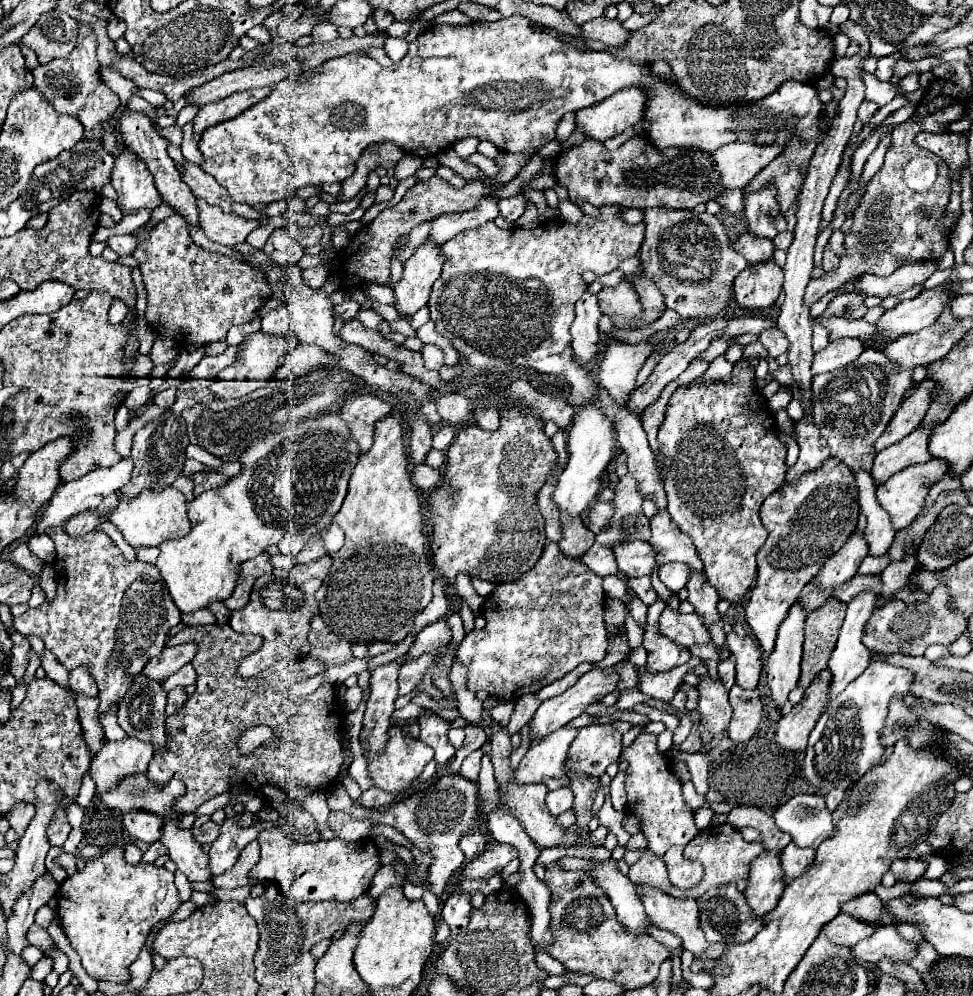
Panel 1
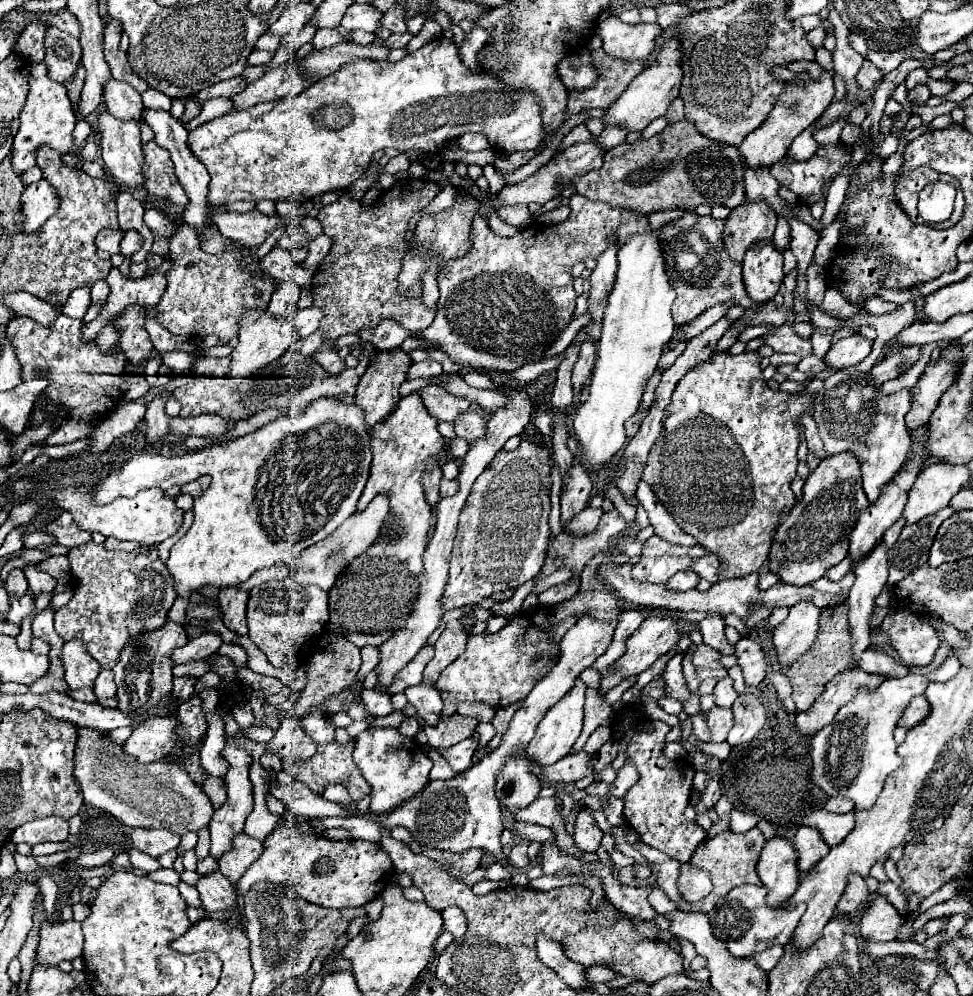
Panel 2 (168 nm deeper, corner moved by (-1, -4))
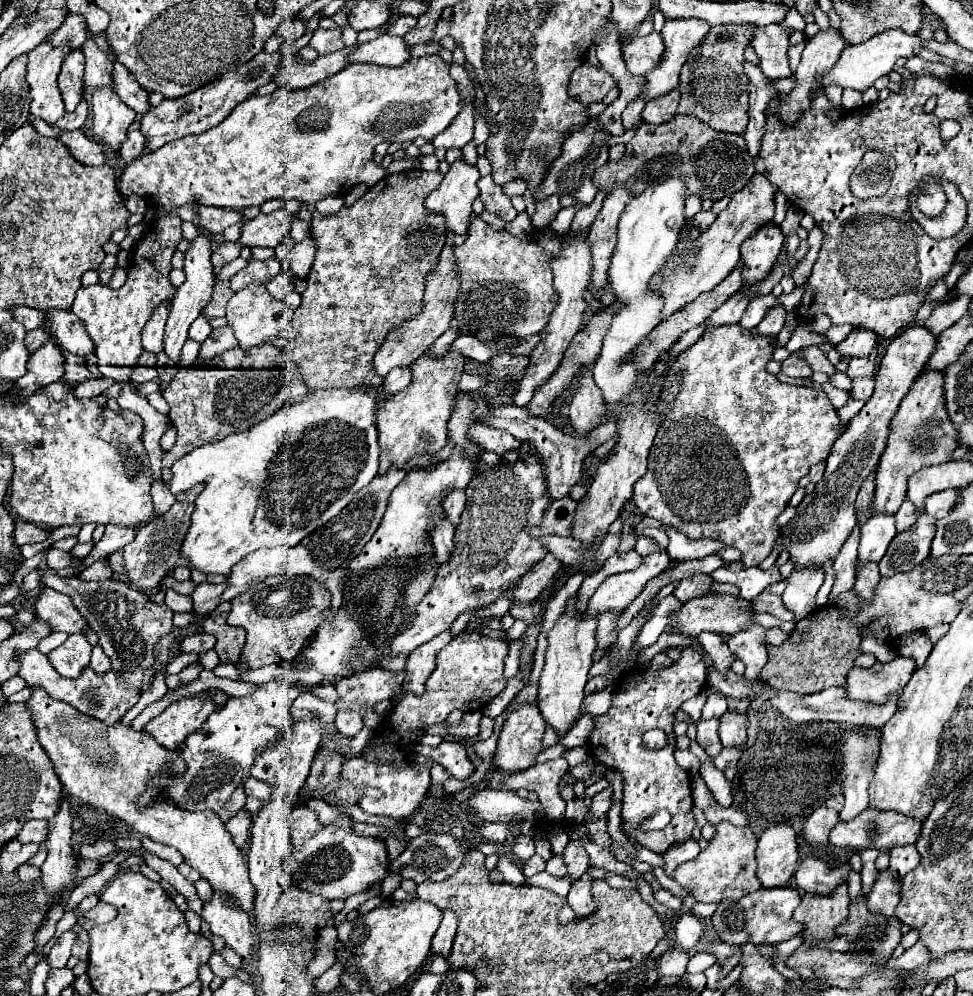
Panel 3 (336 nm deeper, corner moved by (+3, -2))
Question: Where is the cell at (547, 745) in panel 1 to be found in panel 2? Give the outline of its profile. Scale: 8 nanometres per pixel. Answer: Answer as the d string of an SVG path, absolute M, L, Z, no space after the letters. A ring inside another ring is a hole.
M577 680L575 686L571 688L571 692L559 700L559 704L555 704L553 708L549 708L549 712L543 716L543 720L539 722L537 726L537 732L535 732L535 738L529 742L527 746L527 756L537 762L539 766L551 766L555 764L557 760L561 760L563 756L569 754L569 750L573 748L575 740L579 738L581 734L581 728L583 728L583 704L585 704L585 690L587 686Z

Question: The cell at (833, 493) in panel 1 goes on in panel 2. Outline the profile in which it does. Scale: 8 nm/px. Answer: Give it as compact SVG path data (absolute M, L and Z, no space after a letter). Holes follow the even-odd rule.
M851 452L827 456L825 460L821 460L821 464L815 470L809 472L799 502L793 504L793 508L789 510L789 516L785 516L785 520L781 520L781 524L775 528L773 544L769 552L769 570L777 574L783 584L795 584L795 586L813 584L815 580L823 578L829 568L833 568L847 556L849 534L855 528L857 516L867 506L869 506L869 500L861 488L861 470L859 470L857 458L853 458Z

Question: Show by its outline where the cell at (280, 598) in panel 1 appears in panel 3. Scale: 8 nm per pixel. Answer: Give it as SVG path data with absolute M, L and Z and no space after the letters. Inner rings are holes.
M269 576L265 582L233 598L227 624L243 626L247 630L247 642L239 658L243 670L257 670L267 664L283 664L293 660L313 630L321 624L321 614L329 606L329 590L311 576Z

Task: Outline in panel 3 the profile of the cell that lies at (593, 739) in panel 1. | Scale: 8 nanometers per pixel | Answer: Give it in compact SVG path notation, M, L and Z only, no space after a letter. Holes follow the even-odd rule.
M565 758L547 760L537 766L529 766L529 770L519 770L509 776L501 774L499 770L491 772L491 778L487 782L493 790L519 790L525 788L529 792L539 794L539 802L545 808L545 816L549 820L563 820L565 808L559 808L561 796L559 796L559 778L567 772ZM549 806L549 808L547 808Z

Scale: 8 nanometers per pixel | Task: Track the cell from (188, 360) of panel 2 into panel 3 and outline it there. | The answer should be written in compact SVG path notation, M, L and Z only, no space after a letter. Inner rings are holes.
M227 324L223 328L217 328L209 334L209 338L203 342L203 348L201 348L201 354L199 358L201 360L209 360L209 358L215 358L217 354L225 352L225 350L231 350L237 346L237 338L233 338L233 328Z

